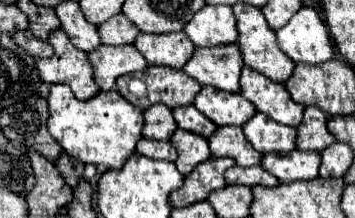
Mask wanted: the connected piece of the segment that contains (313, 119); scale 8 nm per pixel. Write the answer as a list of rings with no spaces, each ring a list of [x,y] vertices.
[[[306,107],[304,119],[296,127],[296,149],[298,151],[322,151],[328,145],[332,145],[336,139],[326,129],[326,113],[318,107]]]

